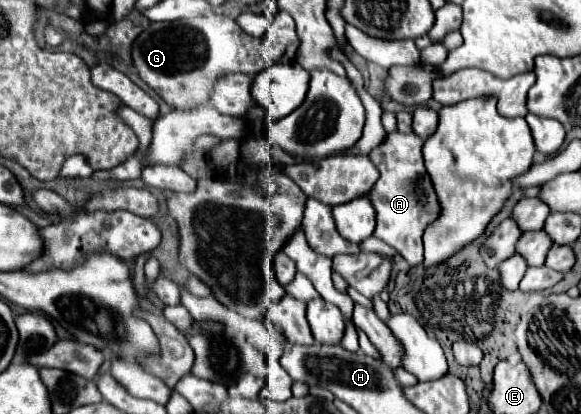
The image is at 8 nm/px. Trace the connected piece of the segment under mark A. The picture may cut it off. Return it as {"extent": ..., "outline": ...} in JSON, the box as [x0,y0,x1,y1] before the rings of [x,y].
{"extent":[367,133,441,255],"outline":[[[387,133],[387,137],[369,153],[373,165],[379,171],[379,179],[371,191],[367,191],[367,199],[371,201],[375,209],[375,237],[383,243],[395,247],[401,255],[405,255],[405,243],[423,243],[423,233],[427,225],[439,219],[441,205],[437,199],[437,193],[433,189],[433,183],[425,171],[423,157],[421,157],[421,145],[423,141],[409,133]]]}

